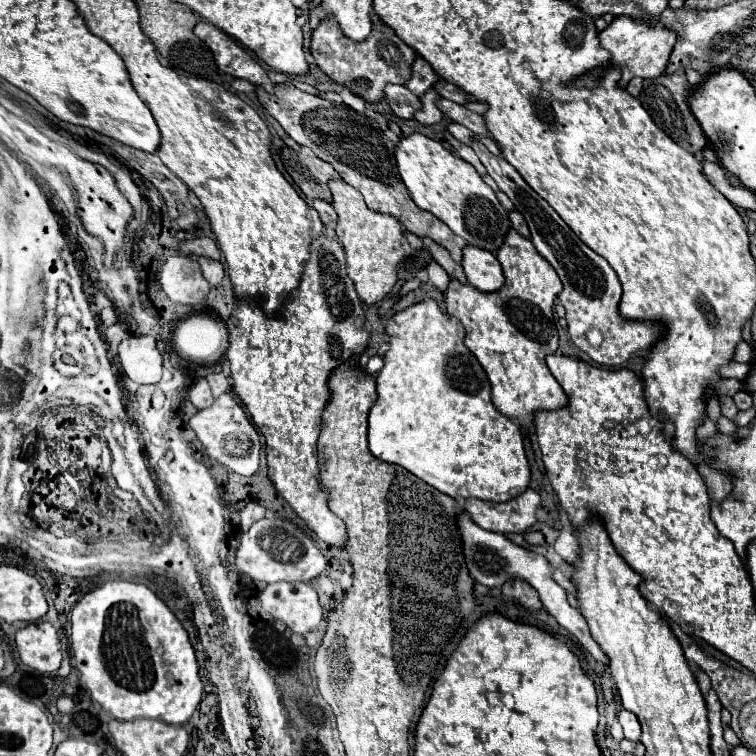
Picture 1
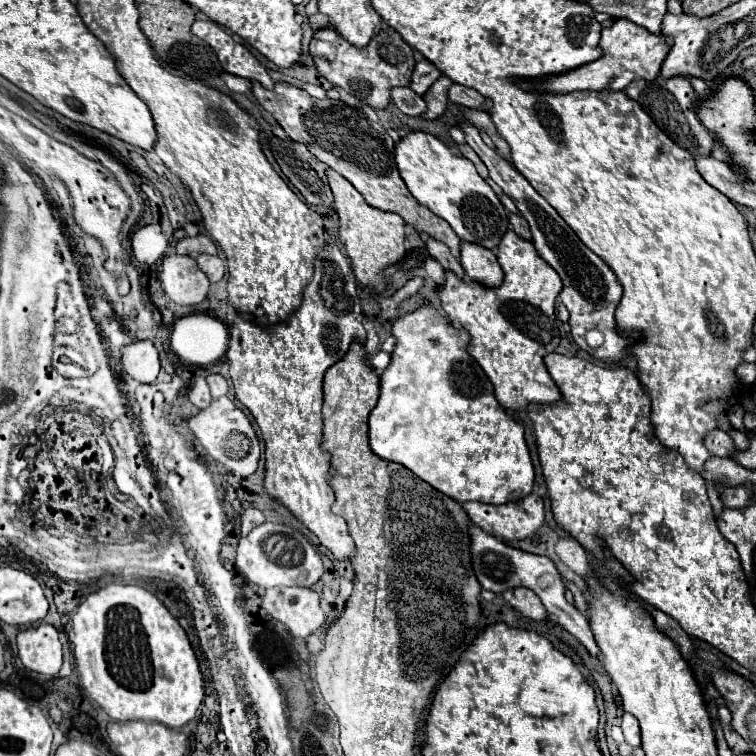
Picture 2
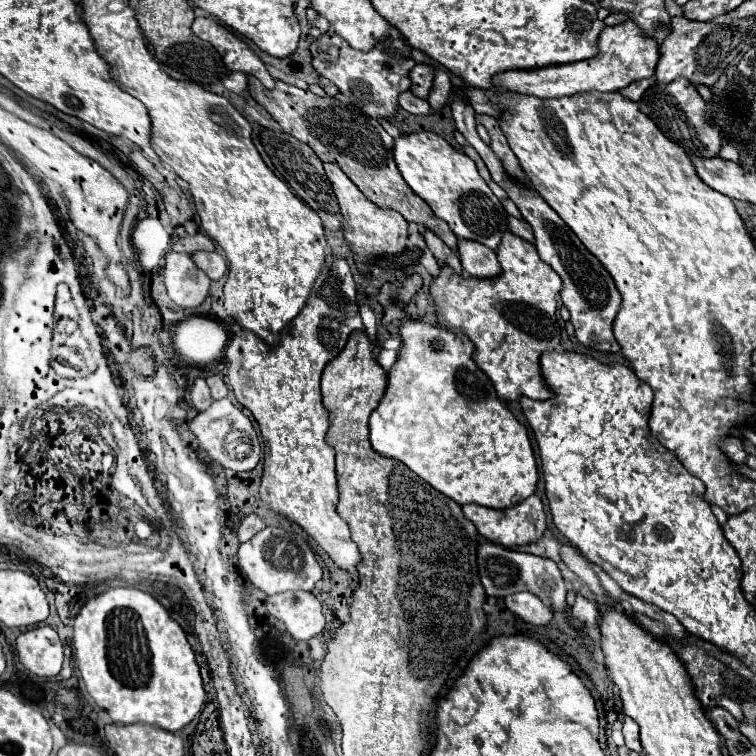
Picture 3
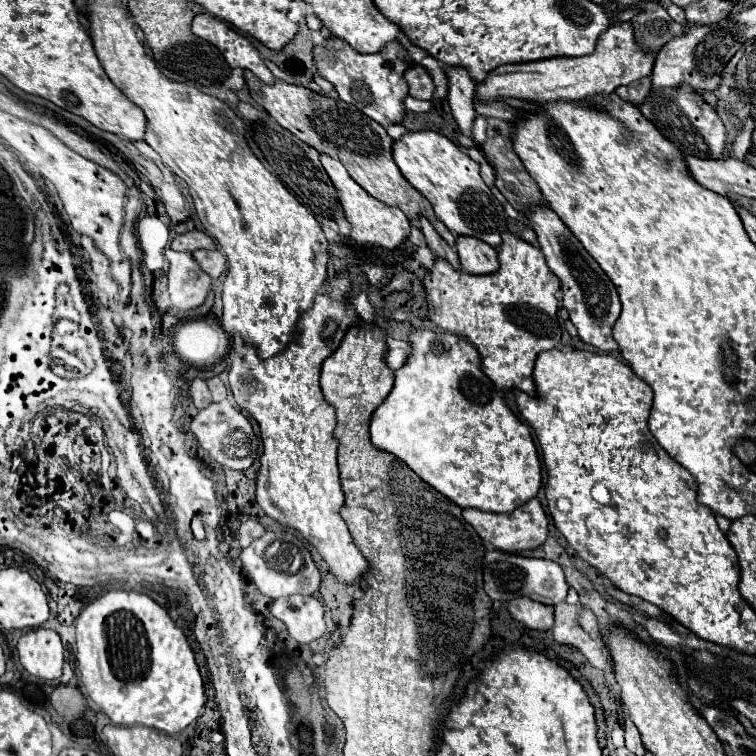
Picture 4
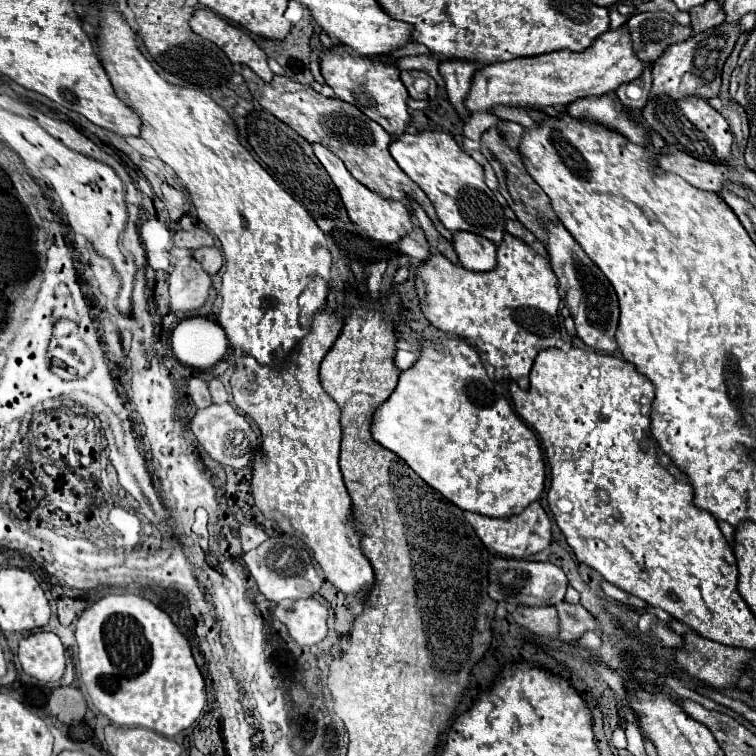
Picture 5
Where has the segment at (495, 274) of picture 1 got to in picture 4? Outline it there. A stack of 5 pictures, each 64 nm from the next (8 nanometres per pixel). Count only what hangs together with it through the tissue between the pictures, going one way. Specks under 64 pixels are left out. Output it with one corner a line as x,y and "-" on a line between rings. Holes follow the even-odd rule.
470,236
456,238
456,250
460,256
462,270
468,274
492,274
498,270
496,250
482,240

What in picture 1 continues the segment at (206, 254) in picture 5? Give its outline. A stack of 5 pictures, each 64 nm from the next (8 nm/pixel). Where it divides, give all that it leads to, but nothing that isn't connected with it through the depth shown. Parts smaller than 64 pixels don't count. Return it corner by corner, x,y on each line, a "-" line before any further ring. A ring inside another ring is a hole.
198,258
198,264
202,268
202,274
204,278
210,282
210,284
220,284
222,278
224,278
224,266
220,260
212,260
212,258

